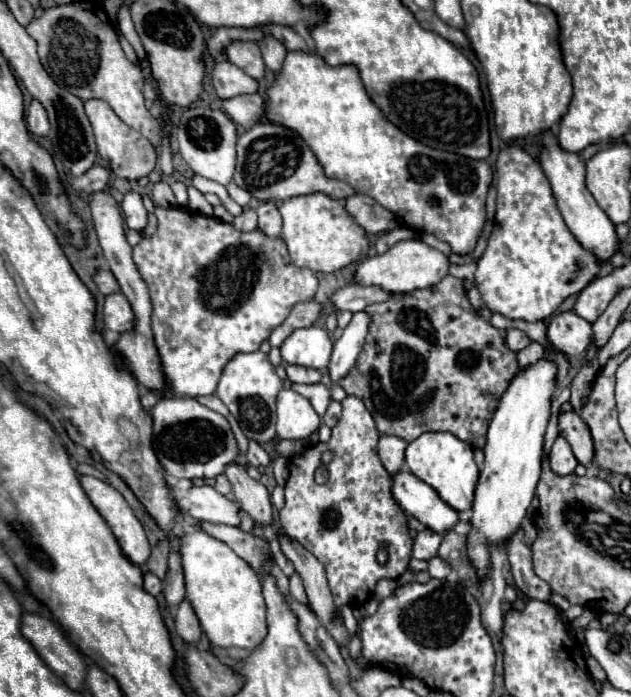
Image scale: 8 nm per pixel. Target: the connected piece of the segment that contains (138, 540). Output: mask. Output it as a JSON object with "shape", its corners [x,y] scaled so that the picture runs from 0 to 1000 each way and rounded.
{"shape":[[[128,681],[125,690],[157,739],[176,756],[198,799],[214,811],[227,811],[236,799],[236,776],[195,710],[154,684]]]}

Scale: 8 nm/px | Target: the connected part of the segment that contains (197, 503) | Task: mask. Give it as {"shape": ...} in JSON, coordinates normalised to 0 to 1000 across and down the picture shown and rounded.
{"shape":[[[306,696],[293,713],[281,716],[281,725],[287,733],[300,736],[309,745],[379,753],[379,725],[369,716],[344,707],[334,696]]]}

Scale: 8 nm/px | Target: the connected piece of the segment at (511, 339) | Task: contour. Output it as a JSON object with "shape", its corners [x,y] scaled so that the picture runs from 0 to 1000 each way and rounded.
{"shape":[[[810,469],[810,472],[800,475],[800,492],[803,492],[803,498],[807,498],[813,506],[819,506],[819,504],[832,501],[832,498],[835,498],[838,492],[845,492],[845,489],[835,484],[832,475]]]}

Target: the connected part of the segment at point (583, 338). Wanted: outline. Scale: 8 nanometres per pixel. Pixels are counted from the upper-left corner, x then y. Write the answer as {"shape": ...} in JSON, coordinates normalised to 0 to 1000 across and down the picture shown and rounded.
{"shape":[[[892,446],[873,455],[867,466],[870,492],[902,512],[927,506],[937,492],[937,463],[908,446]]]}

